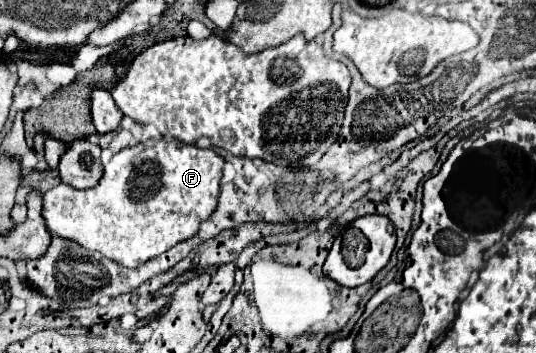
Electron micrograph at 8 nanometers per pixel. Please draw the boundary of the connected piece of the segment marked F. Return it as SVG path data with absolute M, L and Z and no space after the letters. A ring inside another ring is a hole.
M177 139L137 143L135 147L127 147L111 157L95 187L81 191L61 183L47 191L43 197L43 217L49 233L71 239L85 249L99 251L123 267L139 267L141 263L169 251L173 245L193 237L199 223L215 211L223 165L225 159L213 149L199 149L197 145L179 143ZM131 161L137 161L137 175L125 175L127 169L131 169Z

